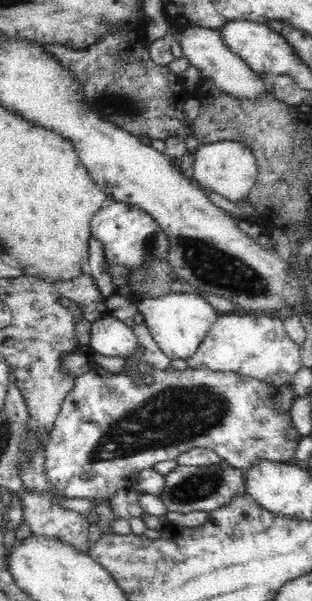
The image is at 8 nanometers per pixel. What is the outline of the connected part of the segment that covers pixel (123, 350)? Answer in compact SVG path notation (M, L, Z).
M109 312L91 323L89 345L98 355L130 359L138 347L132 328Z

